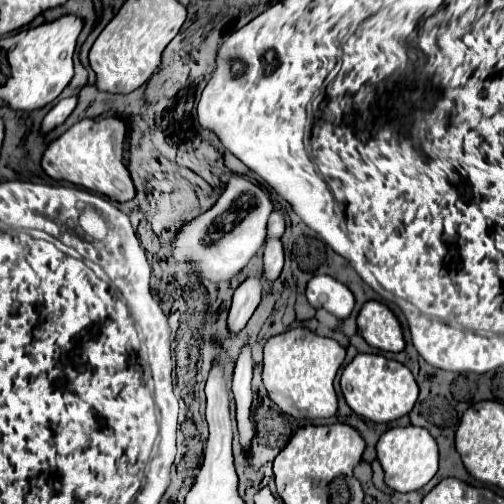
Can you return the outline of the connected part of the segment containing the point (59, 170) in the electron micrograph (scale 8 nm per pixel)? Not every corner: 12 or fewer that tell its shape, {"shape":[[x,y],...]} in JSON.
{"shape":[[82,119],[48,145],[56,181],[130,201],[126,123]]}

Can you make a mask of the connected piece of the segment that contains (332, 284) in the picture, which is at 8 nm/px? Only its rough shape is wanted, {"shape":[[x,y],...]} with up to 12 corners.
{"shape":[[314,275],[306,297],[348,319],[356,303],[352,291],[330,275]]}

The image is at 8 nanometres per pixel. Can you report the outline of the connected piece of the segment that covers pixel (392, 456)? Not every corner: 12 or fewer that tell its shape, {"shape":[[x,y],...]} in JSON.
{"shape":[[394,427],[378,461],[394,491],[418,491],[438,471],[424,427]]}

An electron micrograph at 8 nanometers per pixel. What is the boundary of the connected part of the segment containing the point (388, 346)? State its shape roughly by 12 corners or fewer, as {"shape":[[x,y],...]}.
{"shape":[[380,301],[358,315],[368,345],[400,353],[402,325]]}

